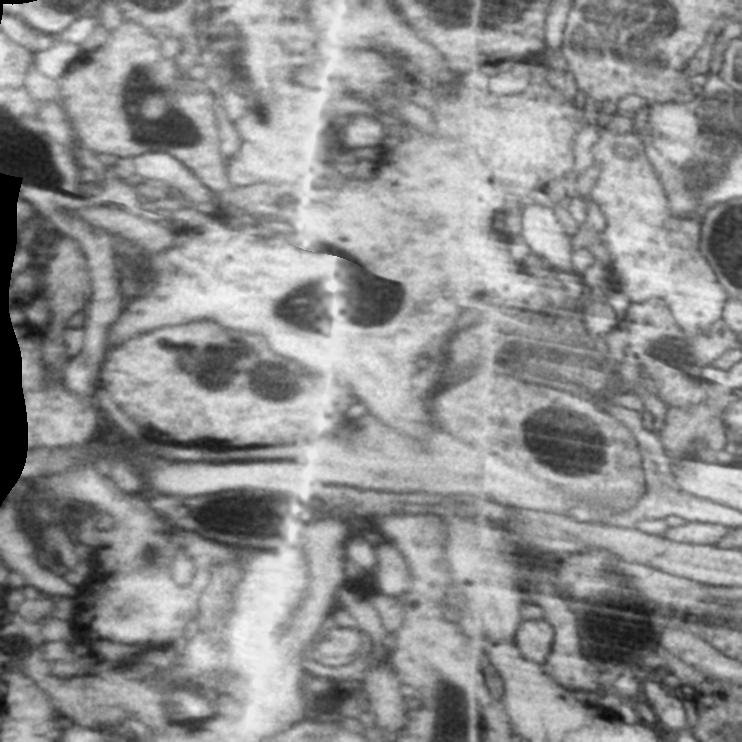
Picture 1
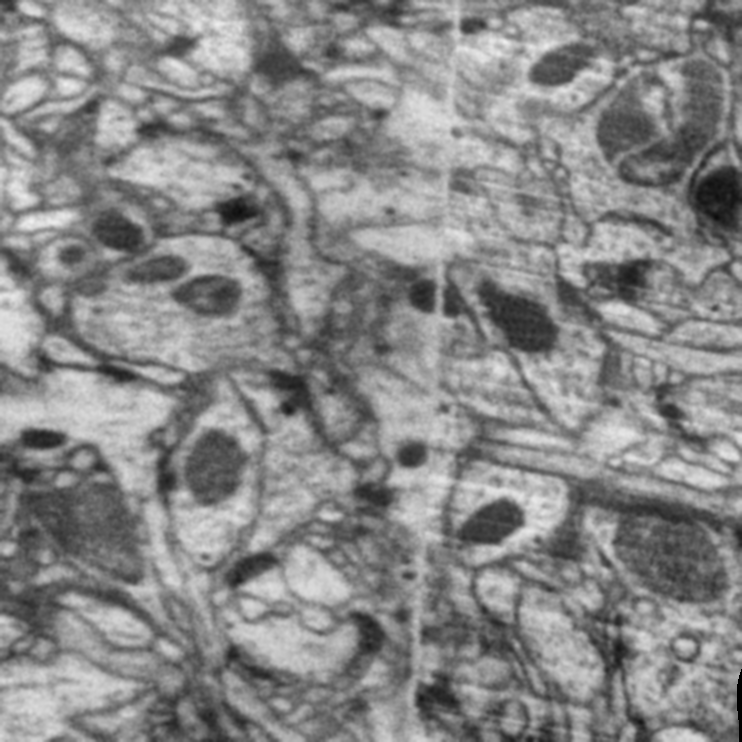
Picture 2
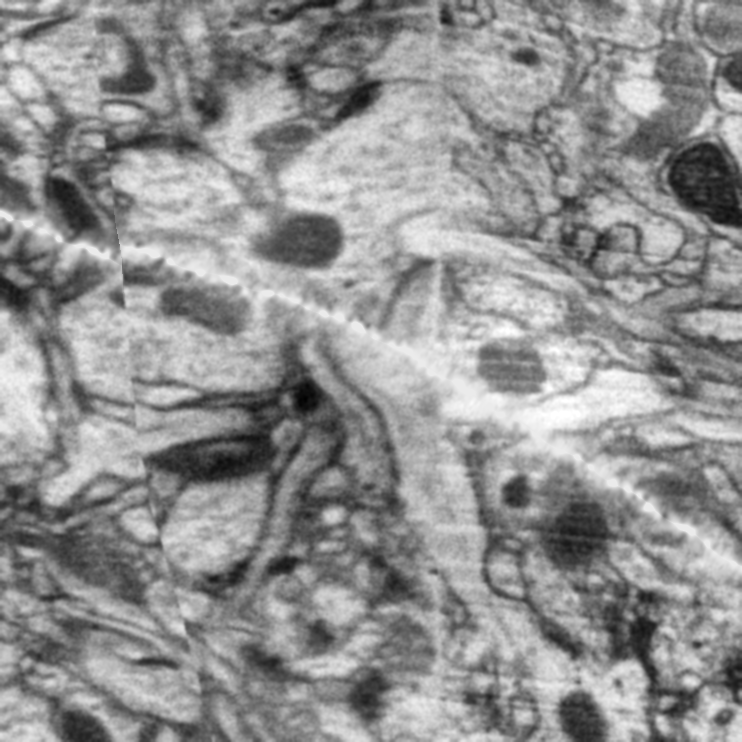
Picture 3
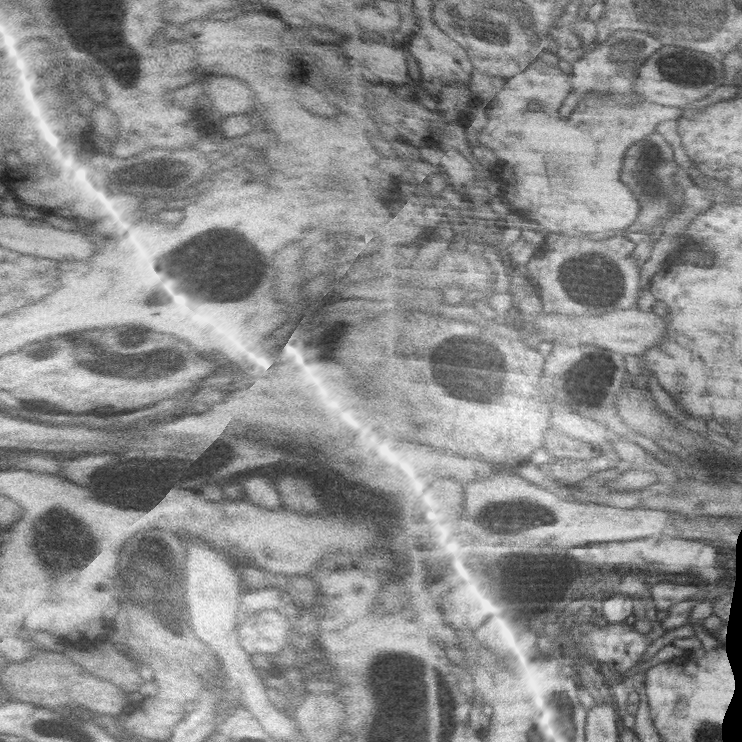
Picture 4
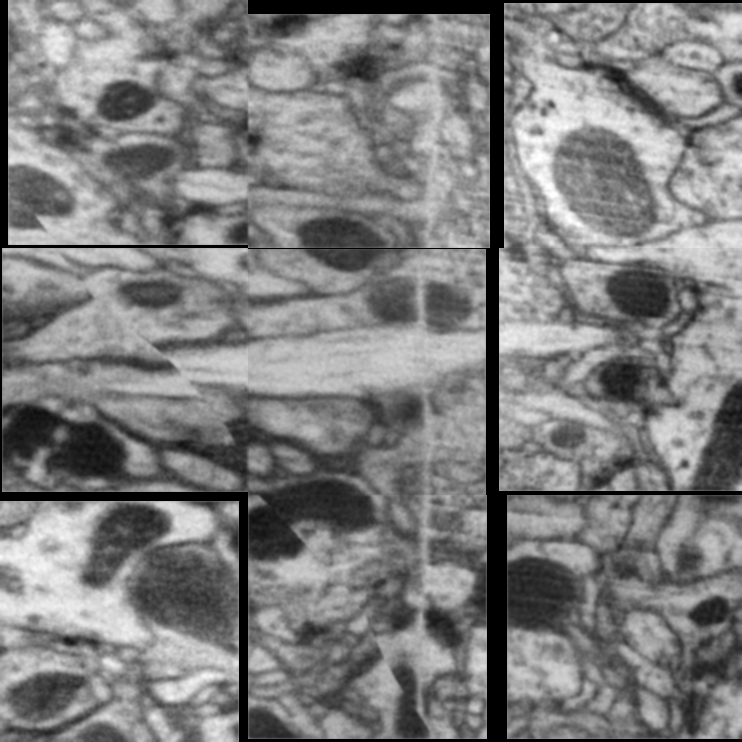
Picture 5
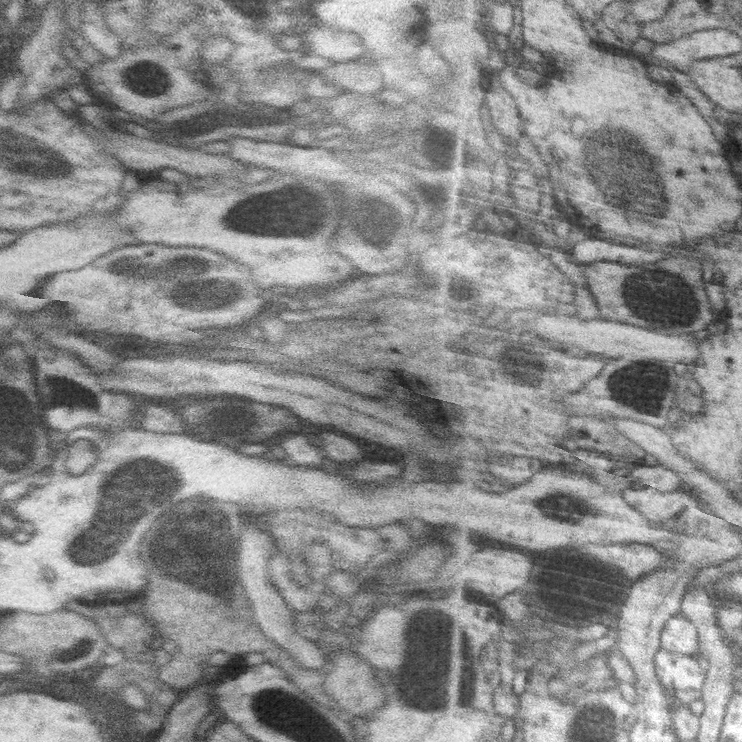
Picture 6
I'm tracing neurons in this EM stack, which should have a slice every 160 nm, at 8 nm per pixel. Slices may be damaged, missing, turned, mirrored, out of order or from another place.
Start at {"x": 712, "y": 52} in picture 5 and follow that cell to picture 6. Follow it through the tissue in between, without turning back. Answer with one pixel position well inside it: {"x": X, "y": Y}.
{"x": 710, "y": 44}

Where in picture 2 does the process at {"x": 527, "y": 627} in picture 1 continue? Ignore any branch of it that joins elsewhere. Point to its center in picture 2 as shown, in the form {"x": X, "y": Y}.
{"x": 498, "y": 590}

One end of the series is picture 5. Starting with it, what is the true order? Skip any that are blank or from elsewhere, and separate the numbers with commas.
5, 6, 4, 1, 3, 2

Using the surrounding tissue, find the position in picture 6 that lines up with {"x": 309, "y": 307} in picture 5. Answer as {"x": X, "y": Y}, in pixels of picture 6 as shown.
{"x": 335, "y": 284}

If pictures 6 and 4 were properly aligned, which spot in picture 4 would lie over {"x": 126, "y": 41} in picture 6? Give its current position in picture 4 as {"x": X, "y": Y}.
{"x": 24, "y": 125}

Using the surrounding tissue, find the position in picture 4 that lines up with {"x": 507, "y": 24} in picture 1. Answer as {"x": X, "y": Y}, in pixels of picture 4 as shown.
{"x": 385, "y": 3}

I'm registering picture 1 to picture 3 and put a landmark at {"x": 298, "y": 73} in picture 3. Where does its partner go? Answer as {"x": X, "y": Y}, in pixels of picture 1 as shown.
{"x": 333, "y": 122}

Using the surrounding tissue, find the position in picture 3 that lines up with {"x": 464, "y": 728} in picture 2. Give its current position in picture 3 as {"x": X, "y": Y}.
{"x": 492, "y": 718}

